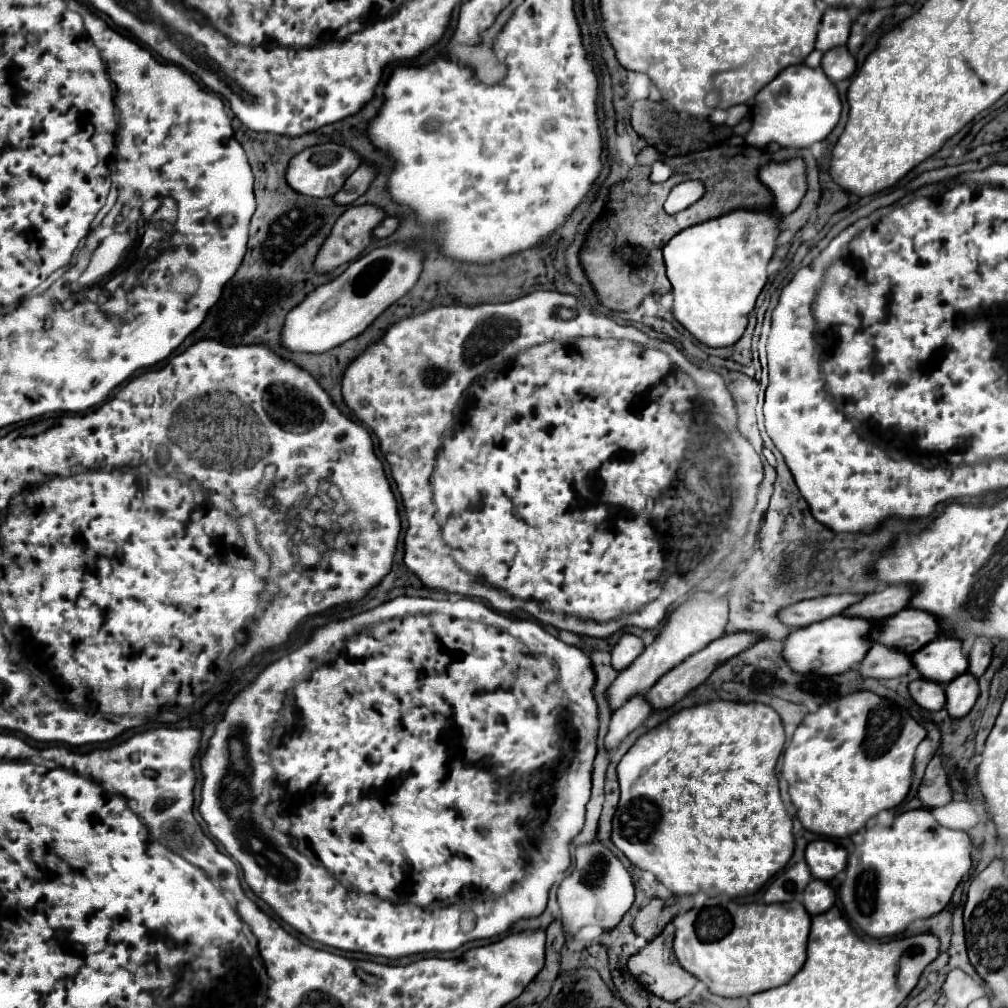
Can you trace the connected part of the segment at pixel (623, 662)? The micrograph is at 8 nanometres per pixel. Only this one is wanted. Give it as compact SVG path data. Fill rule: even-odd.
M623 635L611 653L613 669L623 671L625 667L629 667L629 663L633 663L633 659L637 659L637 655L641 655L641 651L643 651L643 641L639 637Z

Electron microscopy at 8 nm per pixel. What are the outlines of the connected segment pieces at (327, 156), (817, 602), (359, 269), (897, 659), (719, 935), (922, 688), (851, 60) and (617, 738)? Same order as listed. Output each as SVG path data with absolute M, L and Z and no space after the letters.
M323 143L323 145L315 145L309 149L303 149L301 153L297 153L285 171L285 181L289 183L289 187L301 195L309 195L309 197L333 197L343 183L347 181L347 177L359 167L359 155L345 147L345 145L337 145L337 143Z
M865 593L863 595L825 595L809 601L799 601L791 607L781 609L779 619L789 627L807 627L811 623L843 613L853 603L859 603L863 597Z
M389 245L373 249L371 253L349 263L349 267L329 283L311 291L303 303L293 307L285 317L281 331L283 347L291 351L325 353L359 333L363 333L389 305L401 299L419 279L423 255L417 249L403 245Z
M875 643L869 655L859 665L863 677L875 677L875 679L891 679L911 673L913 663L911 655L903 653L895 647L885 647Z
M719 897L707 919L701 909L691 909L677 915L673 925L677 927L673 951L683 969L703 981L715 995L749 997L785 985L799 973L807 959L811 915L799 901L739 905Z
M919 677L909 683L909 693L915 703L919 703L927 711L939 711L945 707L945 689L941 687L941 683Z
M847 45L845 47L835 47L833 51L827 51L823 55L823 61L821 61L821 69L825 71L825 75L837 83L837 81L843 81L843 79L849 79L855 69L857 69L857 63L855 63L855 57L849 53Z
M643 695L629 699L629 703L625 703L619 711L615 711L615 715L611 717L609 733L605 737L607 751L619 749L619 745L625 741L625 737L631 731L635 731L649 717L649 713L651 713L651 707L649 707L649 703L645 703Z

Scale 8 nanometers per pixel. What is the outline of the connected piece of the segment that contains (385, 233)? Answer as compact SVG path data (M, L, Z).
M385 217L385 219L373 229L373 239L385 239L385 237L389 237L397 227L399 227L399 219L397 219L397 217Z

